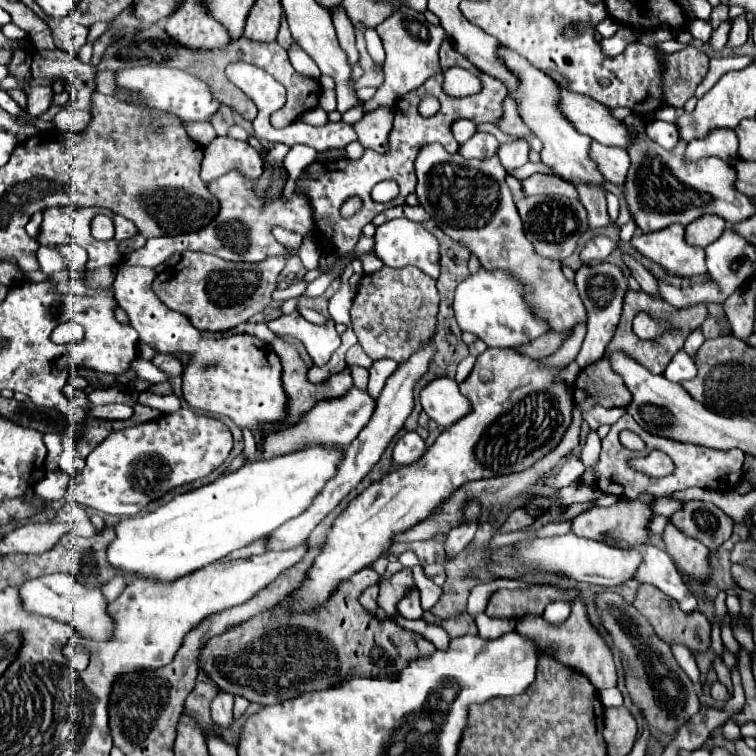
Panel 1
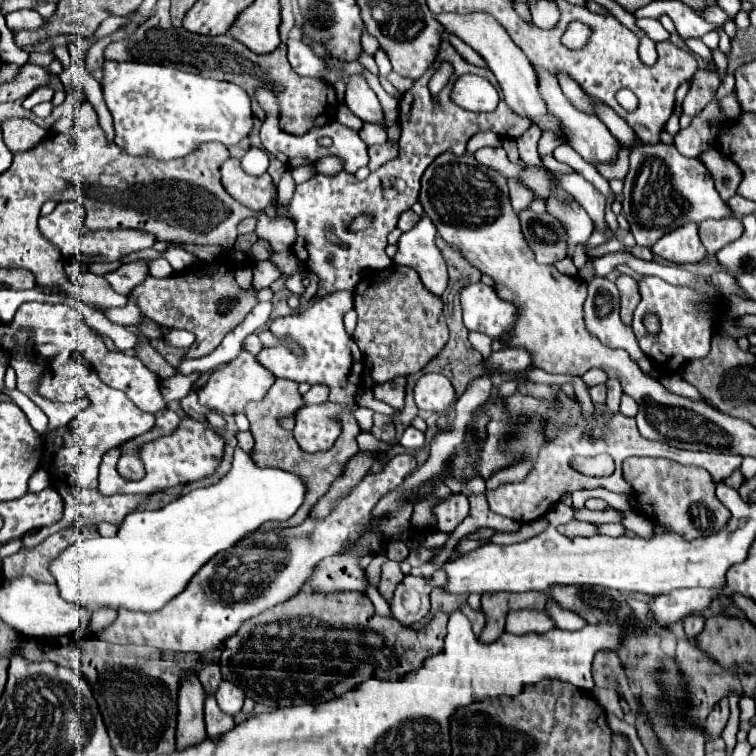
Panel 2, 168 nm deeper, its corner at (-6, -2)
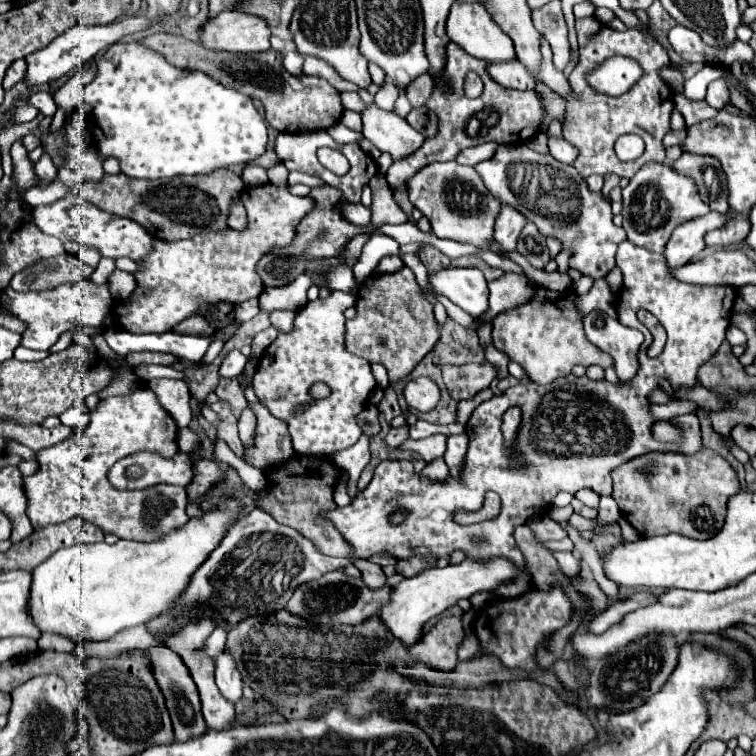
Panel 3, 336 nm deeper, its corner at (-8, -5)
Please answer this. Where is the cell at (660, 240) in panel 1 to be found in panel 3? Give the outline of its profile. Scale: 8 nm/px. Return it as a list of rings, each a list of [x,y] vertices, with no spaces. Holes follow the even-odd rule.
[[[709,212],[707,216],[701,216],[701,218],[695,218],[691,222],[677,226],[675,234],[671,236],[671,240],[667,242],[667,248],[665,248],[667,264],[671,268],[679,268],[679,266],[685,266],[687,262],[691,262],[693,256],[697,256],[705,248],[703,236],[709,230],[723,226],[723,222],[727,218],[729,218],[729,214],[721,216],[717,212]]]

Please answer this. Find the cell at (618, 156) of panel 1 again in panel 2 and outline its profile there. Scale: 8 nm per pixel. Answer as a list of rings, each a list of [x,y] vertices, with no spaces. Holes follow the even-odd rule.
[[[537,69],[537,75],[539,75],[541,95],[543,95],[545,103],[547,103],[547,109],[549,109],[549,113],[553,113],[555,117],[559,117],[561,127],[563,127],[563,131],[567,133],[569,145],[571,145],[587,163],[591,163],[591,165],[615,163],[621,145],[619,145],[619,141],[611,135],[611,131],[605,127],[605,123],[601,123],[595,115],[587,115],[587,113],[577,111],[577,109],[565,99],[565,95],[561,93],[559,83],[557,83],[557,77],[553,77],[551,73],[547,73],[547,71],[543,71],[543,69]]]

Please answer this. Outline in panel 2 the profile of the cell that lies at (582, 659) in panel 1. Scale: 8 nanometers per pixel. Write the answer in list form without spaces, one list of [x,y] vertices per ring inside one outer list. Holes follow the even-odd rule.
[[[523,609],[523,611],[511,611],[507,615],[507,627],[505,631],[515,633],[515,635],[523,635],[523,633],[543,633],[545,629],[553,629],[553,621],[549,619],[549,615],[545,611],[531,611],[531,609]]]

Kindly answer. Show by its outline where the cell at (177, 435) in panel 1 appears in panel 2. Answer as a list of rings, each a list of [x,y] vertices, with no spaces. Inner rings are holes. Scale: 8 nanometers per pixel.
[[[185,415],[173,431],[173,435],[163,435],[159,439],[153,439],[139,447],[139,457],[145,465],[145,477],[139,481],[127,481],[117,473],[117,459],[119,453],[105,453],[103,463],[99,469],[99,491],[101,495],[109,497],[115,493],[131,493],[131,495],[151,495],[157,491],[165,491],[169,487],[193,483],[199,479],[205,479],[213,475],[223,459],[225,453],[225,437],[215,433],[211,427],[203,425],[201,421],[195,421],[193,417]]]

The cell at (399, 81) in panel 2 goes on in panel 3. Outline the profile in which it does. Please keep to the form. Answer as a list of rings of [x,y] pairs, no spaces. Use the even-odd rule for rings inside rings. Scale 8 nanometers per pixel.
[[[422,74],[417,79],[415,79],[407,88],[406,96],[413,108],[420,108],[425,104],[421,104],[424,101],[424,96],[426,96],[426,101],[431,96],[433,91],[433,81],[430,76]]]

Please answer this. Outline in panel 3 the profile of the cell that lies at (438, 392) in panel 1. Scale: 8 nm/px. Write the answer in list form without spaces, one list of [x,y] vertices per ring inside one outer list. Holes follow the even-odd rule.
[[[415,378],[405,384],[403,396],[407,400],[407,406],[419,412],[429,412],[439,402],[439,388],[431,378]]]

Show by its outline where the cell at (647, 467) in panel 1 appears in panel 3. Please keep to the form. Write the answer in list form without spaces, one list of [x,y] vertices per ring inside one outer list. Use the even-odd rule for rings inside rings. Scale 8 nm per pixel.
[[[701,448],[695,456],[687,454],[677,454],[677,452],[649,452],[639,458],[633,458],[621,466],[617,466],[611,472],[613,478],[613,498],[621,510],[621,514],[633,524],[633,528],[639,532],[643,538],[651,536],[663,536],[663,534],[685,534],[695,540],[711,538],[715,536],[725,522],[725,512],[727,512],[727,500],[735,494],[741,492],[741,484],[737,478],[737,472],[731,468],[731,464],[719,456],[711,448]]]

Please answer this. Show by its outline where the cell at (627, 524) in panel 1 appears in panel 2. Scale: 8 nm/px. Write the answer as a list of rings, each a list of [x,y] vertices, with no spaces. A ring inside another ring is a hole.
[[[569,521],[565,525],[557,527],[559,533],[567,535],[567,537],[589,537],[589,535],[597,535],[597,525],[593,523],[585,523],[585,521]]]

